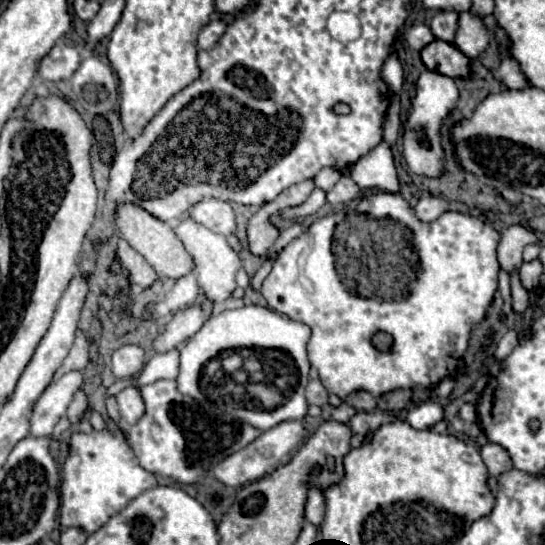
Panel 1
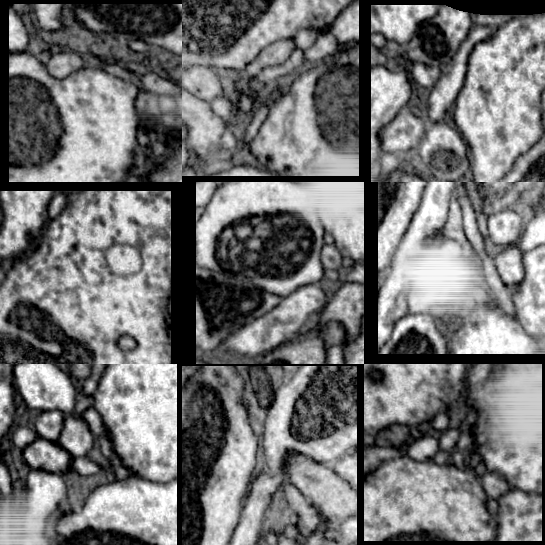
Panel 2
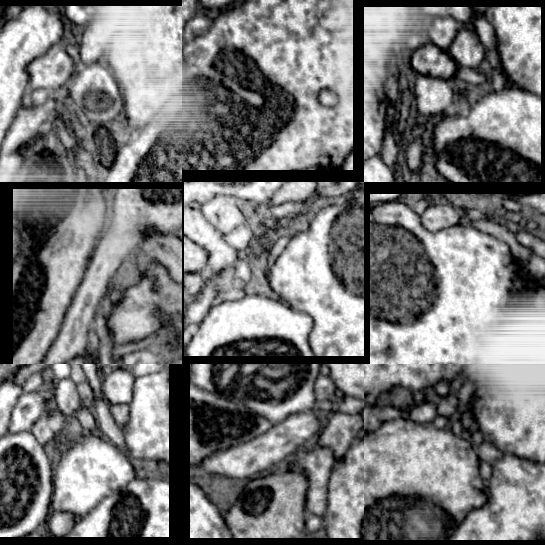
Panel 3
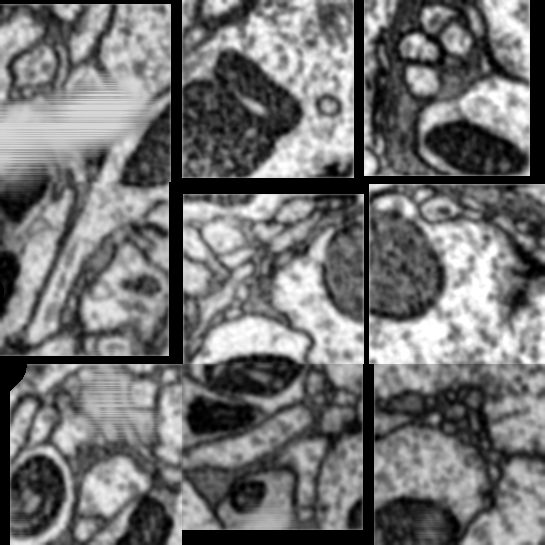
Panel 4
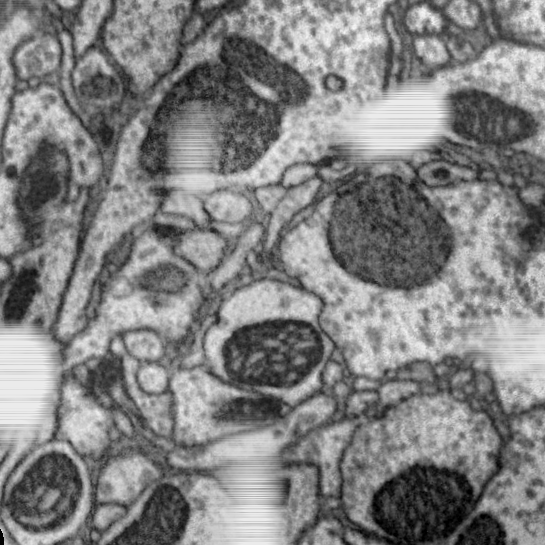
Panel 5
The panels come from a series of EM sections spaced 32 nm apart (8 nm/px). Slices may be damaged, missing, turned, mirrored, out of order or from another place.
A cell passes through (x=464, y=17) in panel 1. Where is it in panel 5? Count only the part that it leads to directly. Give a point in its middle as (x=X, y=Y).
(x=463, y=10)

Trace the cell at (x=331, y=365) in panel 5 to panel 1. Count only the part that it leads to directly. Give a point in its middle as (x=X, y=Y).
(x=317, y=395)

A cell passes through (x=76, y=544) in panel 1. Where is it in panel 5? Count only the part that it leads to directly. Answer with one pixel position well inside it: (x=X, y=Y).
(x=104, y=515)

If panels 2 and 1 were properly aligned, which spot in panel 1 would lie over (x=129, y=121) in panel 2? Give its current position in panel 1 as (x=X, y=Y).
(x=493, y=268)

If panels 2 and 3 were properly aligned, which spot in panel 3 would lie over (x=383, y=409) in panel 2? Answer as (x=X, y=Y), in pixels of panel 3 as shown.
(x=387, y=369)

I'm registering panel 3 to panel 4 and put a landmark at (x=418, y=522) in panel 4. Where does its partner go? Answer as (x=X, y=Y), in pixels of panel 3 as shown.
(x=408, y=518)

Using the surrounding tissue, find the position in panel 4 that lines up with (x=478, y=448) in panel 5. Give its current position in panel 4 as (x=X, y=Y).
(x=465, y=484)

